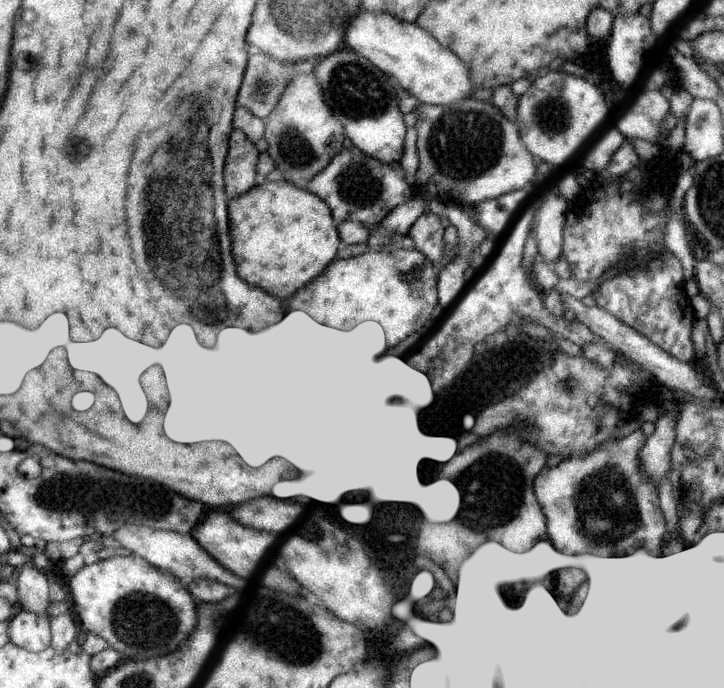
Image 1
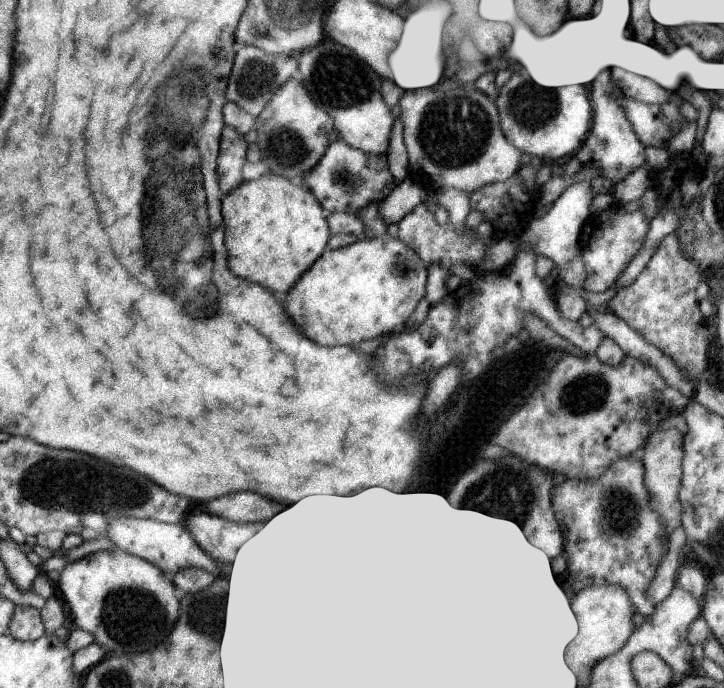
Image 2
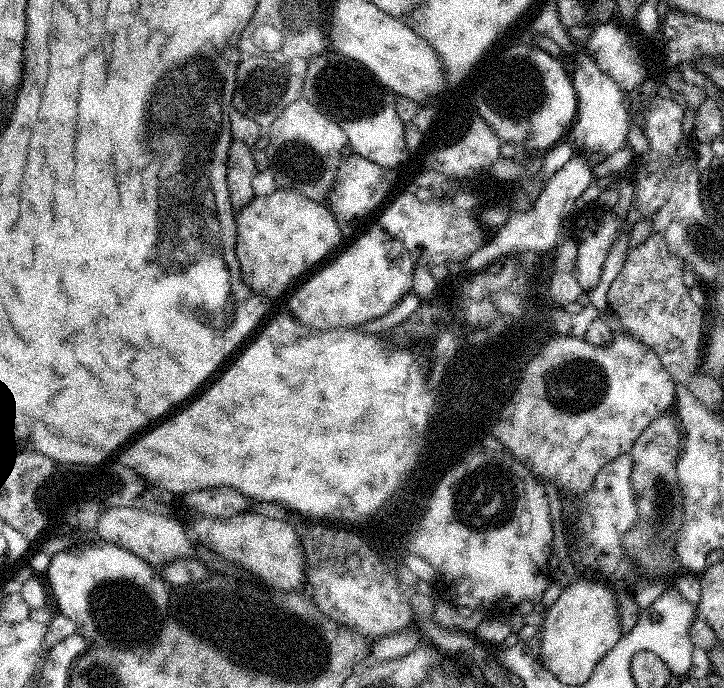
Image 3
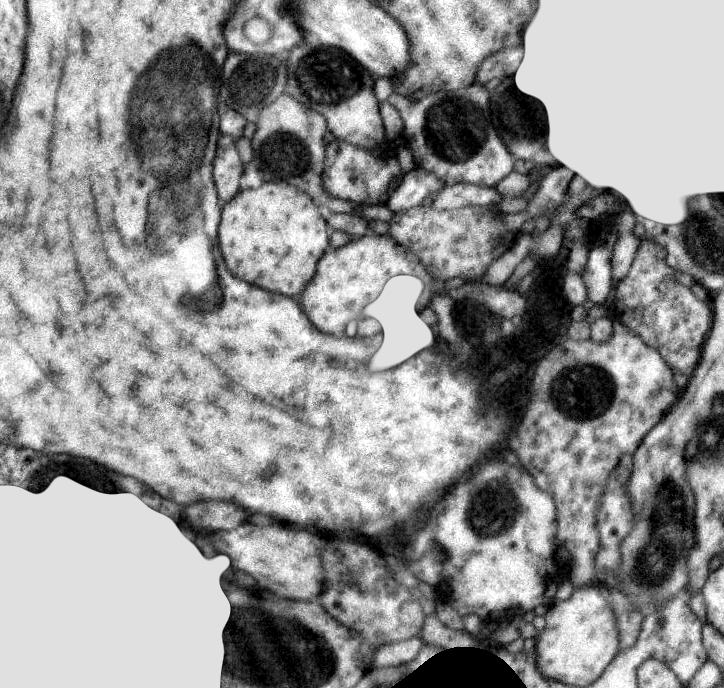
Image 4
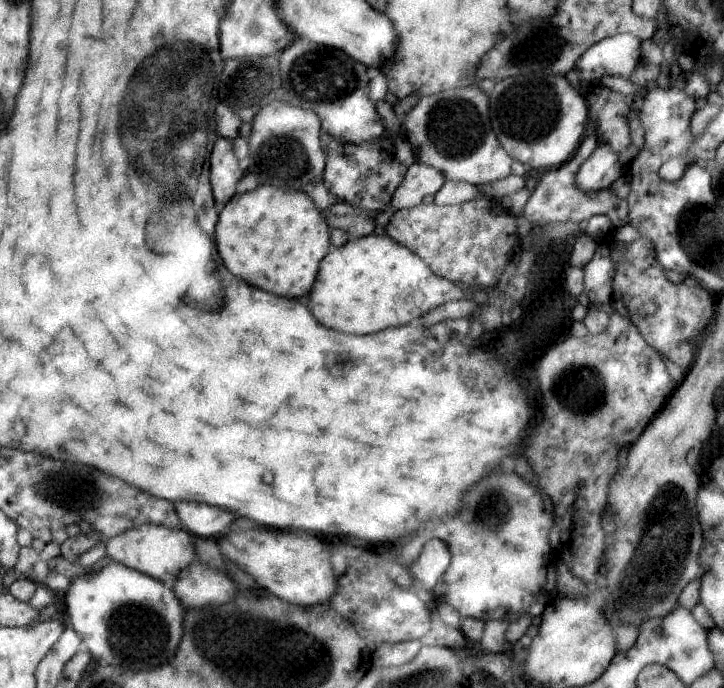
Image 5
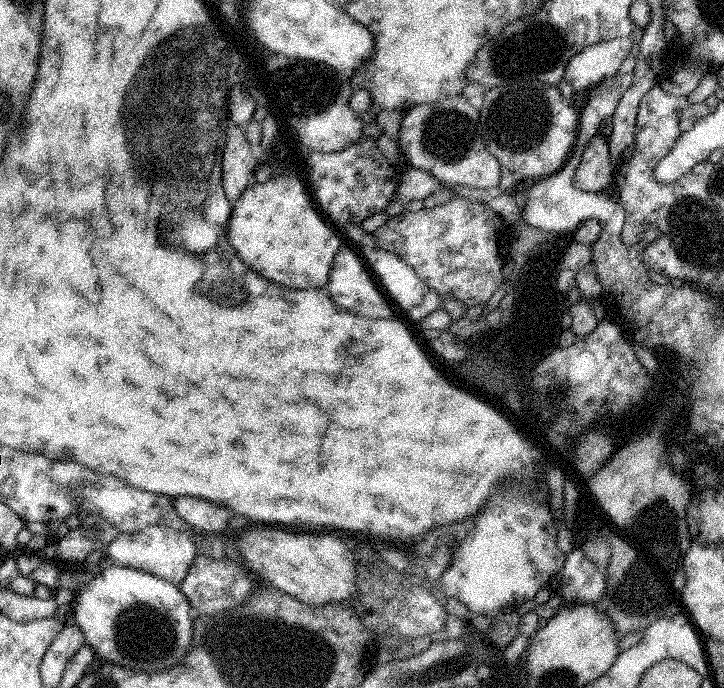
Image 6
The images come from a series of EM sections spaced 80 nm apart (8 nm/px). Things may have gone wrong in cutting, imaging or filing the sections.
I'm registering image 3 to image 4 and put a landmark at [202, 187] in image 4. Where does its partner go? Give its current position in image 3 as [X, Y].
[214, 198]

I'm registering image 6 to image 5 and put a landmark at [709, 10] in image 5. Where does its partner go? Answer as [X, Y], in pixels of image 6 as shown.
[705, 13]

